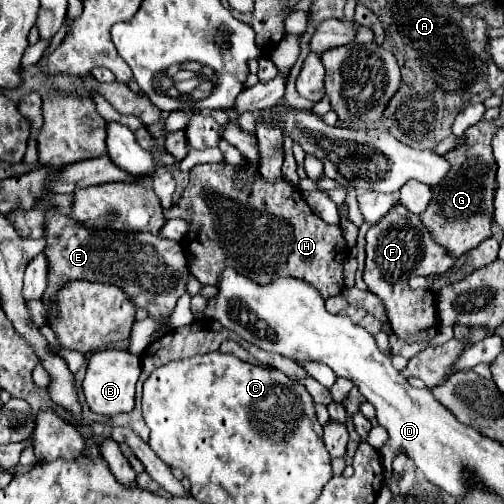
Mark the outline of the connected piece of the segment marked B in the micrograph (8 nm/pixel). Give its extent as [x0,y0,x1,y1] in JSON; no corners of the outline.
[83,350,141,416]

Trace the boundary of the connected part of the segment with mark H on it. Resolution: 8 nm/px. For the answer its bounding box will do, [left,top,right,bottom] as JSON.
[165,160,349,300]

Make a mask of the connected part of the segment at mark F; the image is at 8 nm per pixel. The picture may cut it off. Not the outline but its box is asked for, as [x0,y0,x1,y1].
[363,206,455,342]

